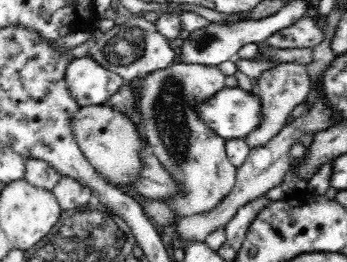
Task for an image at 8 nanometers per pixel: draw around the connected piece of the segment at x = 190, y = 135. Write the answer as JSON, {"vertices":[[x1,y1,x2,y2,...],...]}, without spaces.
{"vertices":[[178,62,165,69,151,71,134,82,140,93,139,123,147,147,161,168,171,175,177,189,182,191,157,200,163,202,177,219,213,211,236,183,238,168,227,158,225,140,202,122,191,118,197,103,209,99,225,87,225,77,215,65,185,65]]}

